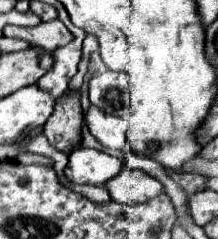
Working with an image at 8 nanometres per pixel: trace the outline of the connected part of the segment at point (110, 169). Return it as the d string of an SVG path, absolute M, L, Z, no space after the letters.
M77 147L69 155L65 175L73 183L103 185L123 169L123 161L97 149Z

